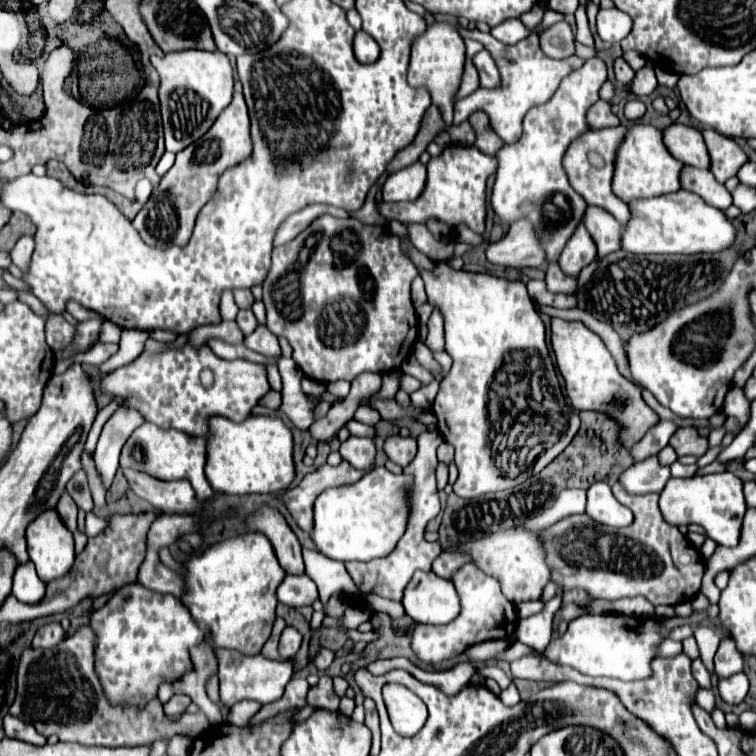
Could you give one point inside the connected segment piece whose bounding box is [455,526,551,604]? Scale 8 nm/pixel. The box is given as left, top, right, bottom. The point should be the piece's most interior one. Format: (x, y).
(517, 559)

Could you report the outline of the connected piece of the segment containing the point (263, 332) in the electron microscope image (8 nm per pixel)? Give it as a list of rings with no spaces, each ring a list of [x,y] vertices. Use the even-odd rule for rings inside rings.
[[[257,326],[257,330],[249,336],[245,336],[243,344],[249,348],[249,350],[255,350],[263,356],[281,356],[281,346],[277,342],[277,336],[271,334],[265,326]]]

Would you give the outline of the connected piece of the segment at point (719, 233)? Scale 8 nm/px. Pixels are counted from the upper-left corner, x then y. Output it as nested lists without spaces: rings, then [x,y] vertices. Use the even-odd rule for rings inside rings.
[[[679,190],[679,194],[667,194],[663,198],[631,202],[629,210],[631,210],[631,224],[627,224],[623,230],[621,246],[631,254],[701,254],[701,252],[715,254],[731,248],[737,238],[737,230],[723,210],[715,210],[703,198],[687,190]]]

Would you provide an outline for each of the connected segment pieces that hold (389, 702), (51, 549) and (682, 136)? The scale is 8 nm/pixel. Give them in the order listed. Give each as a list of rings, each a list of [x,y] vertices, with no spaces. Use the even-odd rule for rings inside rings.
[[[385,684],[383,698],[395,732],[401,736],[415,736],[417,734],[417,712],[415,712],[417,698],[411,696],[411,690],[407,690],[401,684]]]
[[[57,510],[39,516],[27,528],[27,552],[39,578],[49,584],[63,578],[75,562],[73,534],[63,526]]]
[[[673,124],[663,132],[663,140],[665,140],[665,146],[669,148],[671,156],[677,158],[679,162],[683,162],[685,166],[709,170],[711,158],[709,158],[707,146],[703,142],[701,132],[697,132],[695,128],[689,128],[683,124]]]

